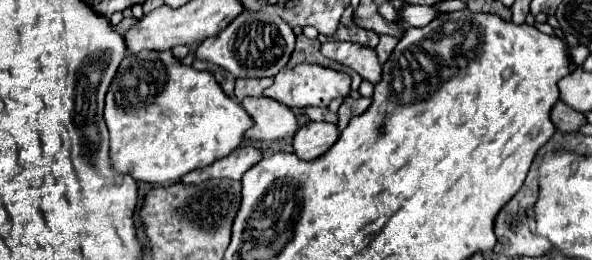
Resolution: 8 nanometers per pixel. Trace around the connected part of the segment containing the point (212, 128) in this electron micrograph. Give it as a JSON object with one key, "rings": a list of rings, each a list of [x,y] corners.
{"rings":[[[140,51],[124,57],[114,83],[106,93],[104,119],[110,131],[112,169],[130,175],[136,181],[158,185],[176,183],[182,175],[226,157],[242,143],[244,131],[252,127],[250,115],[240,107],[240,103],[232,101],[224,95],[224,91],[220,91],[220,85],[212,73],[182,65],[170,51]]]}

